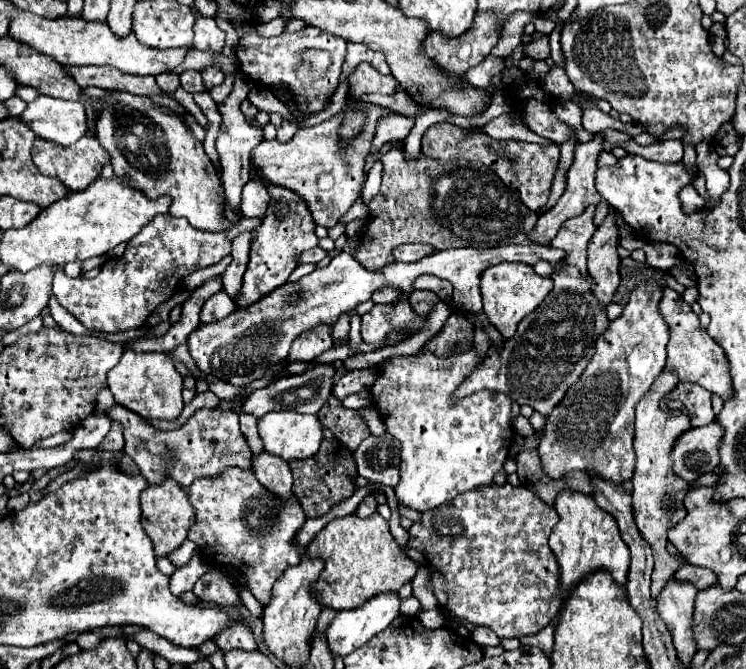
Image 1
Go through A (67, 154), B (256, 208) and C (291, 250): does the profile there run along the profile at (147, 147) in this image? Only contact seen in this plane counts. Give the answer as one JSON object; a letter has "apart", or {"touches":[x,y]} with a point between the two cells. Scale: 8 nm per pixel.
{"A":{"touches":[103,147]},"B":{"touches":[251,216]},"C":{"touches":[258,225]}}

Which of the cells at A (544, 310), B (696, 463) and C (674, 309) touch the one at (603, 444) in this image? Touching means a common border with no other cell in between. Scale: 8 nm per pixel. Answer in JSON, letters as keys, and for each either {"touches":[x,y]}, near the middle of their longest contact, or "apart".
{"A":{"touches":[582,373]},"B":"apart","C":{"touches":[667,325]}}

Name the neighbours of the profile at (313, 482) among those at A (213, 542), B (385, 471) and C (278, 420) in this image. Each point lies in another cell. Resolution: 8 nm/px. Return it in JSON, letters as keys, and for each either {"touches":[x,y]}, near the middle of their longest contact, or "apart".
{"A":{"touches":[300,507]},"B":{"touches":[354,464]},"C":{"touches":[308,457]}}

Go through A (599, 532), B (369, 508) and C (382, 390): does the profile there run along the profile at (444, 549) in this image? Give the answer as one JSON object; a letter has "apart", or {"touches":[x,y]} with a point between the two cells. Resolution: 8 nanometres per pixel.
{"A":{"touches":[553,552]},"B":"apart","C":{"touches":[455,497]}}

